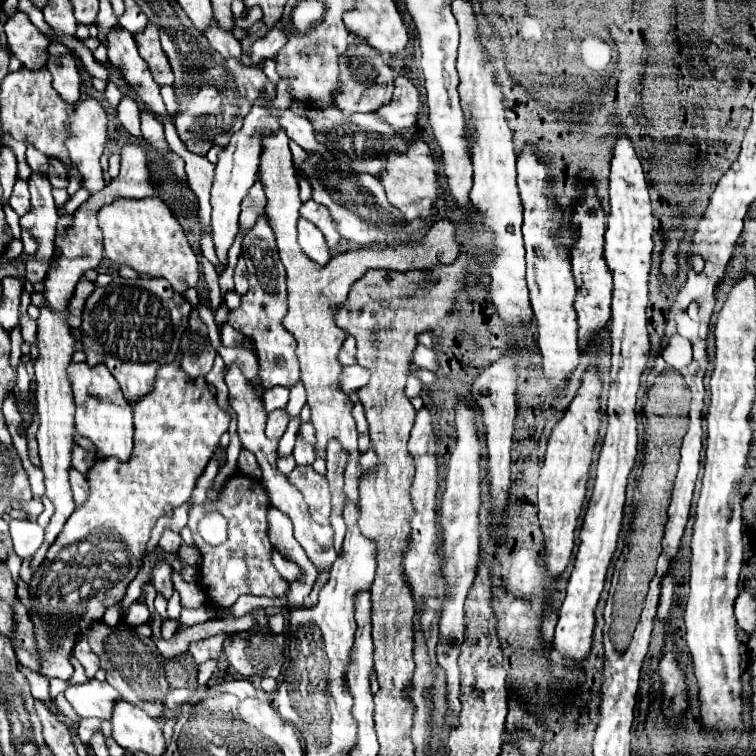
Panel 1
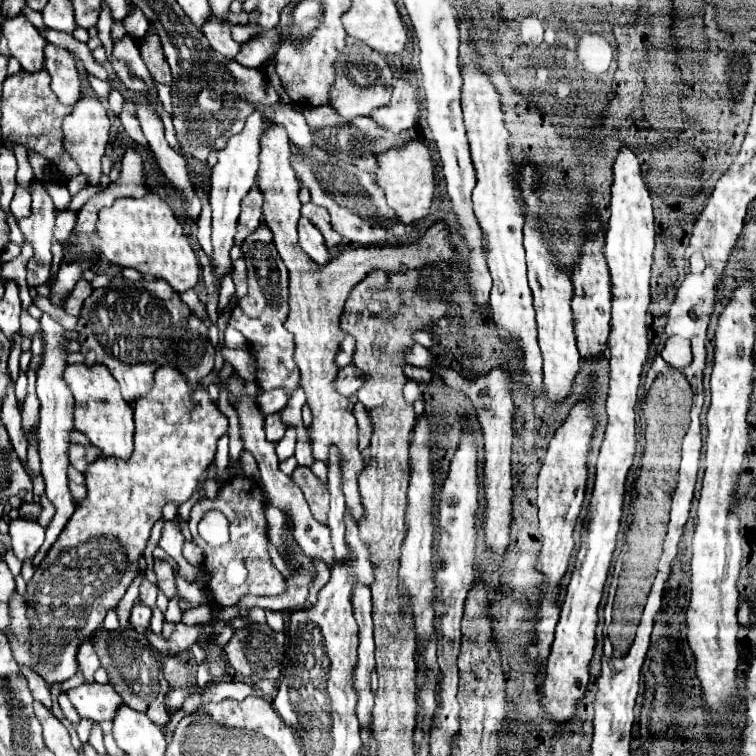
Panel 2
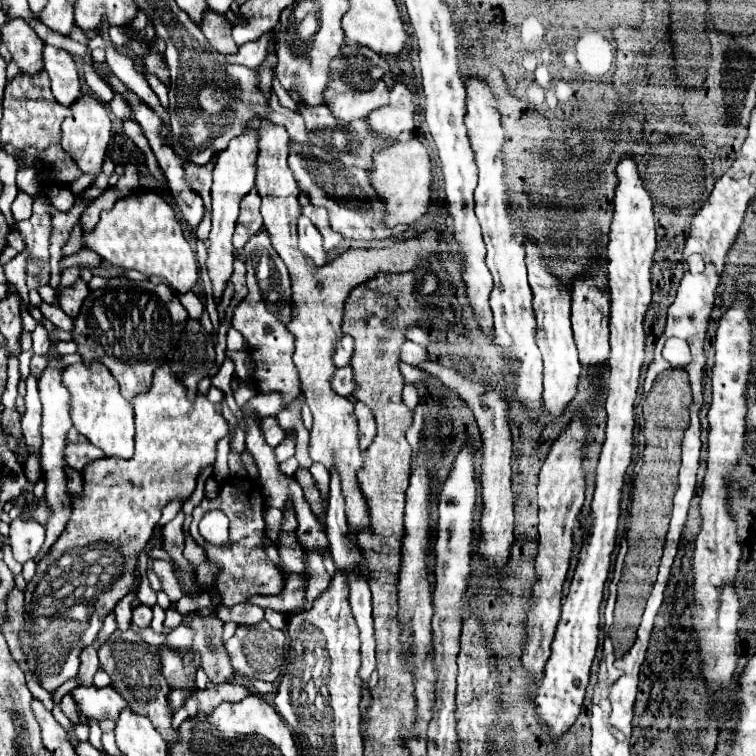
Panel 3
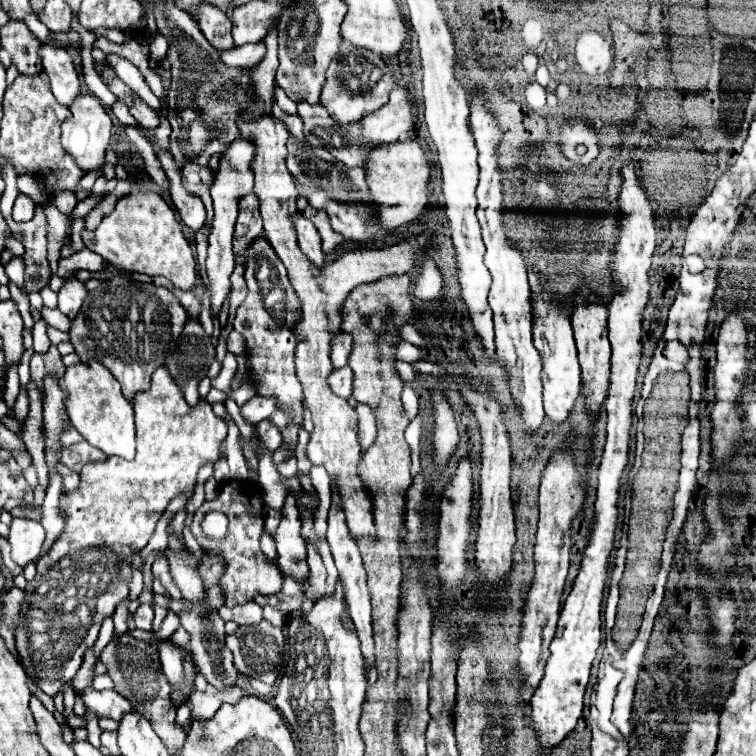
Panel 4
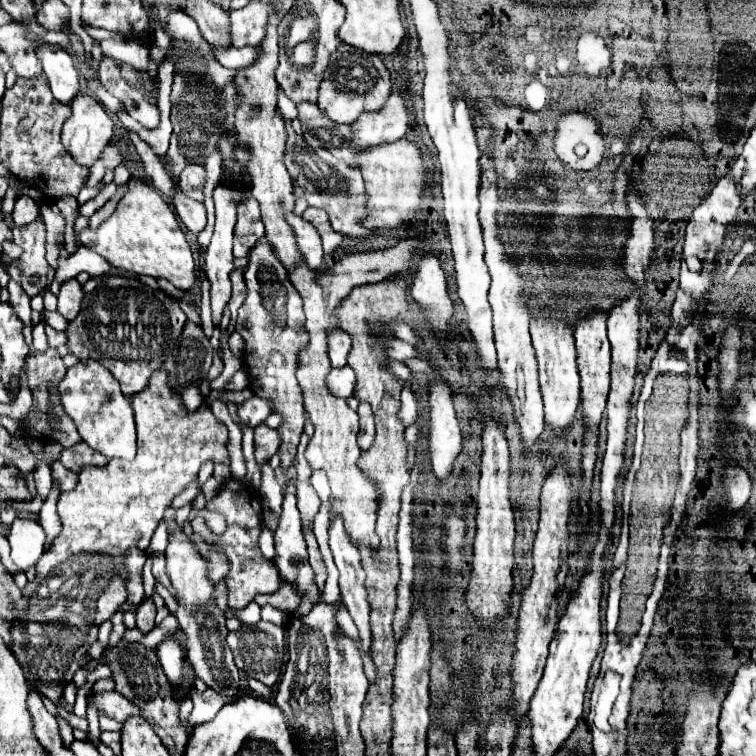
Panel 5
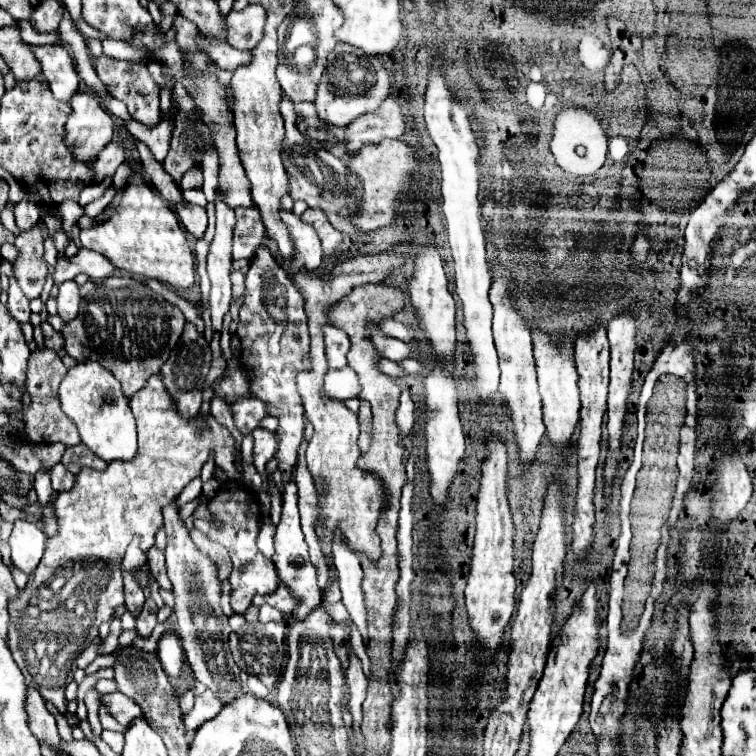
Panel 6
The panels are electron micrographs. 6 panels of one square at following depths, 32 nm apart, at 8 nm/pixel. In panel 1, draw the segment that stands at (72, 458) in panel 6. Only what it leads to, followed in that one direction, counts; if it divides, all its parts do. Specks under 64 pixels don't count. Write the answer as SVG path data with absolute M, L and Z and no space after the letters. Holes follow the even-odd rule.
M75 445L73 448L74 452L74 461L72 462L72 466L80 472L80 474L88 474L88 470L92 468L92 462L88 460L88 454L86 454L86 450L82 449L80 446Z

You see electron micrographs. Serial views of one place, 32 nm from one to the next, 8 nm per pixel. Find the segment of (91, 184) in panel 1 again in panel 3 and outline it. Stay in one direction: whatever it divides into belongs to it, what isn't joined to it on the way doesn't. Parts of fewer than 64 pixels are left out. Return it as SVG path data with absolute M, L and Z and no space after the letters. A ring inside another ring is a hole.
M80 96L76 104L72 104L72 114L62 122L62 140L74 140L76 146L68 146L72 160L78 164L82 172L88 172L90 176L98 178L102 172L102 160L106 156L106 146L110 142L110 118L104 108L104 104L98 98L92 96Z

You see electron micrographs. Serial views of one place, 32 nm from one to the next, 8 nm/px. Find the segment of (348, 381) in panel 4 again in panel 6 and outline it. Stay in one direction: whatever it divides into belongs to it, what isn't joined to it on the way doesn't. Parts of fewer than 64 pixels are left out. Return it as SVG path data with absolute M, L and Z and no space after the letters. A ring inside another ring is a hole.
M346 366L342 370L330 370L328 376L324 378L324 394L330 398L338 398L338 400L348 400L348 398L356 398L356 392L360 392L360 384L358 384L358 376L356 372Z

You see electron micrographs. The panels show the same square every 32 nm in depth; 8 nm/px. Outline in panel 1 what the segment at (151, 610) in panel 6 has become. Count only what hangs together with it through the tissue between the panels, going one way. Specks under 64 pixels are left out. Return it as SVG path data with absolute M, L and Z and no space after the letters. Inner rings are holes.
M134 602L130 608L122 610L122 622L126 626L132 626L132 628L136 628L140 624L146 624L148 616L150 616L148 608L144 604L140 604L140 602Z

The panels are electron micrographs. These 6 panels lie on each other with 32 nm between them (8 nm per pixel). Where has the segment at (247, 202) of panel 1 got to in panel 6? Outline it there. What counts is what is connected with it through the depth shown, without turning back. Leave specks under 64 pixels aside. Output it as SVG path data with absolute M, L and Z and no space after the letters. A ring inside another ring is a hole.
M254 206L236 208L236 226L234 226L234 258L252 258L256 248L262 244L266 236L264 224L260 220L260 212Z

